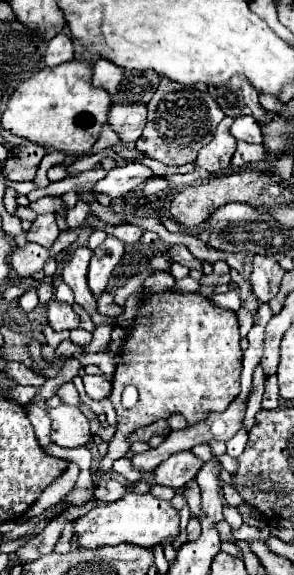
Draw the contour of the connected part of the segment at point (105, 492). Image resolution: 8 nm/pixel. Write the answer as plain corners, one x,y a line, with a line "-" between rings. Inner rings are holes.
105,479
105,481
99,481
99,485
95,489
95,499
109,503
109,501
121,499
125,493
127,493
127,487
121,481

